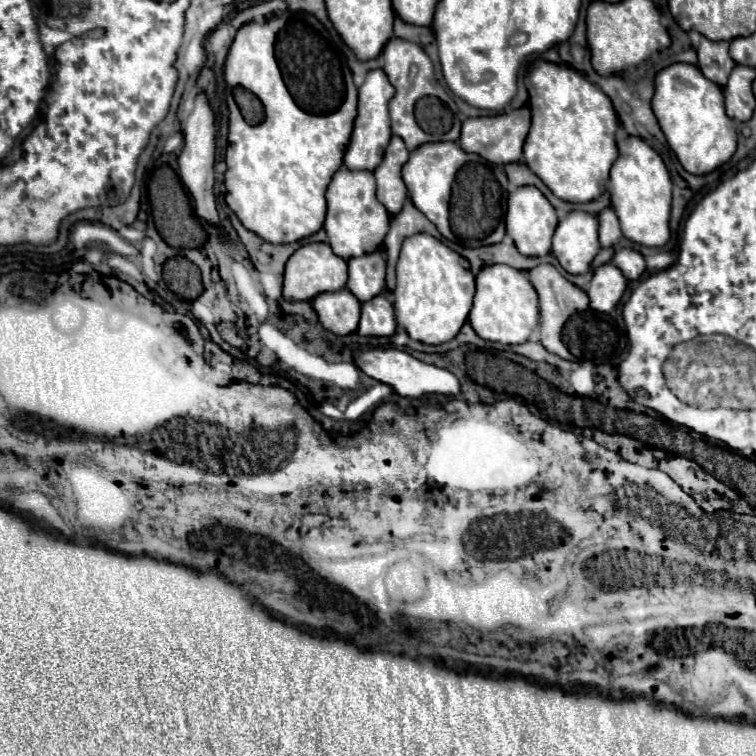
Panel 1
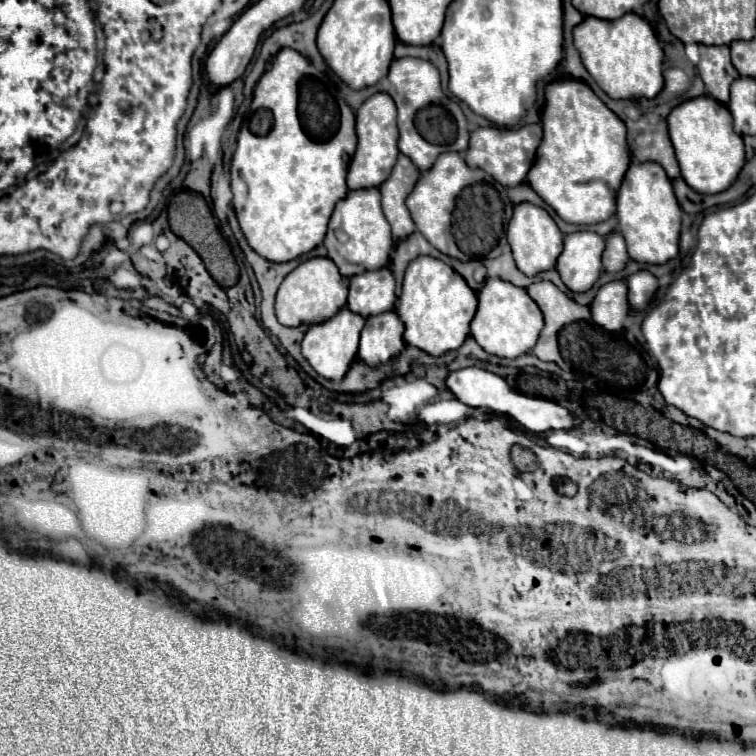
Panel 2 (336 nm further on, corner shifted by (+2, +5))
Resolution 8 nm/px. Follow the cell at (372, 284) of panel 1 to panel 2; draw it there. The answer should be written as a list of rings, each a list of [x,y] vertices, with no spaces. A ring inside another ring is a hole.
[[[389,268],[357,274],[349,280],[347,308],[363,318],[395,308],[395,278]]]

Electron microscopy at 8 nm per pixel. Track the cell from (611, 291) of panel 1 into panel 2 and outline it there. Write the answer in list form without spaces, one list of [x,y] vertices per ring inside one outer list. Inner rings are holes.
[[[617,280],[601,286],[591,304],[593,322],[607,332],[619,332],[623,328],[627,314],[629,314],[627,284]]]

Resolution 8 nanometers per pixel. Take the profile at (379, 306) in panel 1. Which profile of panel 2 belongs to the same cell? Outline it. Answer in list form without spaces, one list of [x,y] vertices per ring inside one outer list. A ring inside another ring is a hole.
[[[393,310],[383,312],[381,316],[371,316],[365,322],[359,344],[359,360],[367,366],[377,368],[381,364],[389,364],[403,348],[403,324]]]

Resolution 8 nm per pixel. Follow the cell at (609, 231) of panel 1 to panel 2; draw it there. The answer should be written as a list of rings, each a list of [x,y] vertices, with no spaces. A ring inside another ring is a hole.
[[[611,232],[607,236],[607,248],[603,252],[603,268],[607,272],[619,272],[629,262],[629,254],[625,248],[625,240],[619,232]]]

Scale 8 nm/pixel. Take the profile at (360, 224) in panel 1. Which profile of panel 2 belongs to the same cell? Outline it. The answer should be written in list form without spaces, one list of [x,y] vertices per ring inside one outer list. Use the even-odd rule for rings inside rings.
[[[377,188],[351,190],[347,198],[337,202],[329,222],[325,248],[329,252],[329,258],[339,268],[341,276],[351,278],[355,274],[387,266],[393,246],[395,246],[395,240],[391,236],[389,222],[381,212],[381,194]]]

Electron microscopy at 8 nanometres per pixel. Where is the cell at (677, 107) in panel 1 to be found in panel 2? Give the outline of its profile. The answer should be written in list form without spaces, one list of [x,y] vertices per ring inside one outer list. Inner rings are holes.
[[[701,96],[677,106],[669,114],[667,122],[683,180],[699,194],[717,194],[727,190],[745,164],[743,138],[735,134],[729,110],[711,96]]]

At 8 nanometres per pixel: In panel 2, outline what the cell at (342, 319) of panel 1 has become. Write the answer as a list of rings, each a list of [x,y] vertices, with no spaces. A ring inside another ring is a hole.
[[[341,308],[331,320],[327,320],[325,324],[313,324],[309,326],[305,338],[303,338],[303,356],[307,358],[307,362],[313,366],[313,370],[317,374],[321,374],[327,380],[335,380],[339,382],[347,370],[351,368],[351,364],[357,358],[357,348],[359,348],[359,334],[365,326],[365,320],[353,312],[349,312],[349,308]]]

